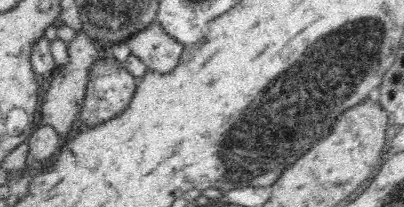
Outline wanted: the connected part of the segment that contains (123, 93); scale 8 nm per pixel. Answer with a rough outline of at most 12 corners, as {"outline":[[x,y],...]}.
{"outline":[[105,52],[92,64],[80,118],[87,126],[129,106],[135,77]]}

